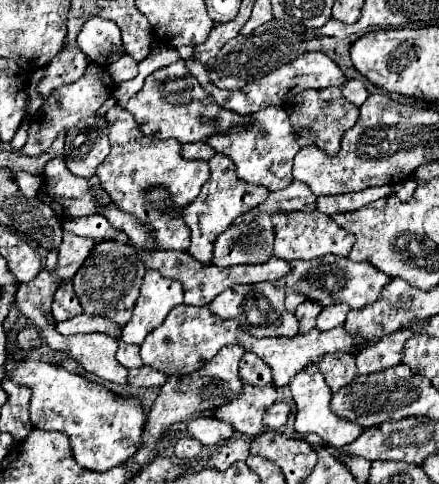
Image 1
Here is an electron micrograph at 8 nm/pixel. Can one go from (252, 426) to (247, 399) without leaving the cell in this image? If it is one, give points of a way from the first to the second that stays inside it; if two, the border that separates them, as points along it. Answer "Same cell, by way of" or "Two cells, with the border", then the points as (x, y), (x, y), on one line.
Same cell, by way of (256, 426), (247, 413)

